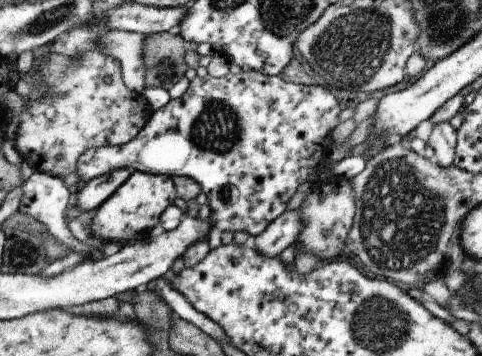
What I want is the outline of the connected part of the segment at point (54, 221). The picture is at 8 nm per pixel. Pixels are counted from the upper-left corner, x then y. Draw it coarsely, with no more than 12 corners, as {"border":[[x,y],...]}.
{"border":[[35,171],[21,187],[19,212],[46,227],[84,261],[104,251],[84,244],[66,225],[69,189]]}

